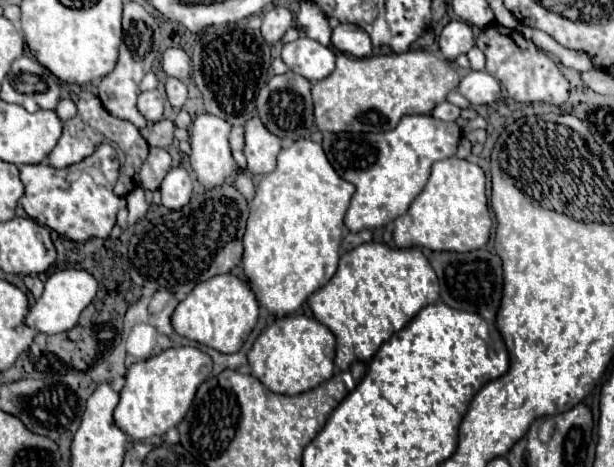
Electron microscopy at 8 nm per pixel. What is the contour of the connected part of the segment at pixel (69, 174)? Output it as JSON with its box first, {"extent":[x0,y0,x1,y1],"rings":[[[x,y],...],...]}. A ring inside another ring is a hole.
{"extent":[19,144,125,242],"rings":[[[99,144],[91,156],[61,170],[41,162],[35,166],[19,166],[19,172],[25,184],[25,194],[21,198],[25,212],[39,224],[71,240],[85,242],[89,238],[109,238],[115,226],[117,210],[125,208],[125,198],[113,192],[119,172],[119,158],[111,144]]]}

